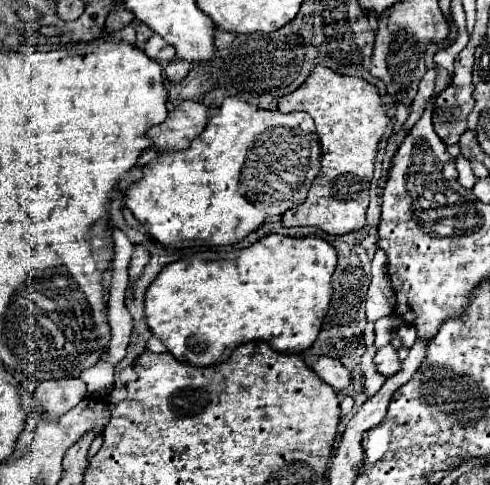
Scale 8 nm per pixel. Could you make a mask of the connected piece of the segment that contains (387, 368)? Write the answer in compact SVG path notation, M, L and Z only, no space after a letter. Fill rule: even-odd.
M385 345L385 347L381 347L377 351L377 355L375 355L375 369L383 377L391 377L393 373L397 373L401 369L401 361L397 357L397 351L391 345Z

